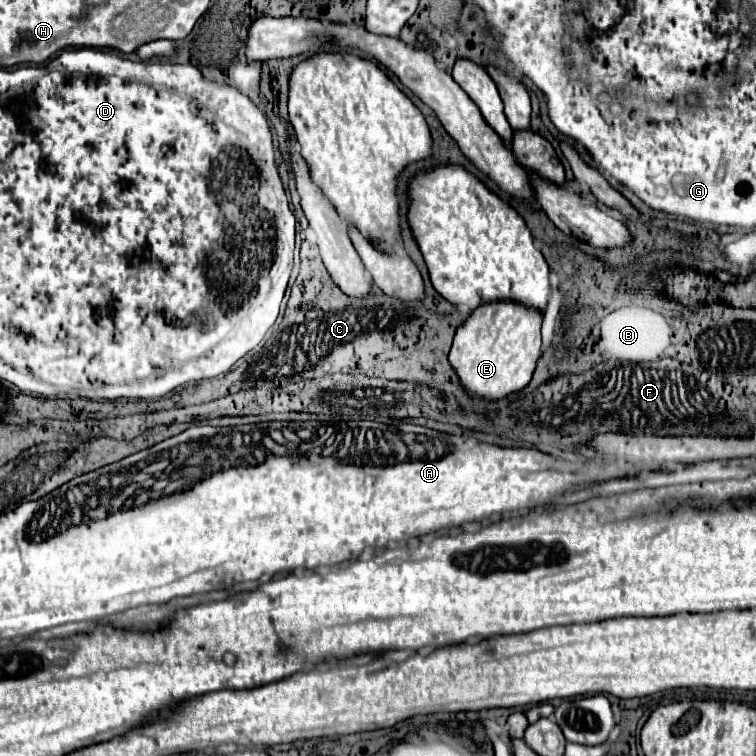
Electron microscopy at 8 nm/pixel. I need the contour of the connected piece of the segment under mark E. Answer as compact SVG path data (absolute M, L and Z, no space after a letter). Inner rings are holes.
M492 302L484 304L478 310L470 314L470 318L456 330L454 344L450 350L450 366L456 372L462 390L470 396L470 400L482 400L482 402L498 402L506 396L522 390L528 386L532 372L536 368L536 358L540 356L540 324L542 316L536 310L528 310L524 306L518 306L514 302Z

